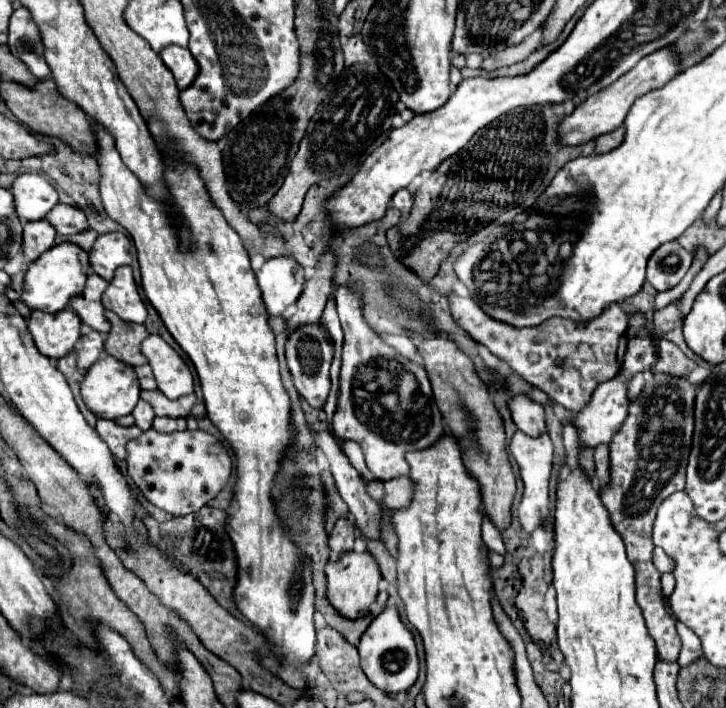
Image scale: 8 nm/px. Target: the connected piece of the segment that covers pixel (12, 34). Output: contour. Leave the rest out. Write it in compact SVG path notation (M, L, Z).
M19 7L13 11L9 21L9 49L15 57L19 57L29 71L39 77L47 79L51 75L49 65L43 57L43 41L41 31L37 23L31 17L31 11L27 7Z

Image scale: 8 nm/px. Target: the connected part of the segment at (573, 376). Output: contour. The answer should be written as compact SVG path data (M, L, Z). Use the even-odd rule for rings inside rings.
M449 295L453 319L493 355L509 363L509 367L521 375L533 387L545 391L551 401L565 409L581 411L589 405L593 391L603 381L615 377L621 367L621 357L627 345L627 315L619 305L605 307L597 317L585 321L573 321L563 317L551 317L537 327L513 327L489 317L473 297Z

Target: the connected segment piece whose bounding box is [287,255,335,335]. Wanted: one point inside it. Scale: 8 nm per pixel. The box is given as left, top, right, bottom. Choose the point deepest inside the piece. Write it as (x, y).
(310, 305)

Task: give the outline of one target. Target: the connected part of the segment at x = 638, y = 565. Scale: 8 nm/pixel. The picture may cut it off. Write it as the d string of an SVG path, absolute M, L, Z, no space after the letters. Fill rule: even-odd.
M647 373L647 383L623 421L619 435L611 441L611 487L601 491L601 499L613 519L615 531L623 537L627 557L635 567L637 603L643 609L649 635L657 643L661 659L675 661L681 649L673 619L665 613L659 589L661 573L651 563L651 527L657 507L671 493L685 489L685 467L693 435L693 403L697 389L687 381L663 373Z

